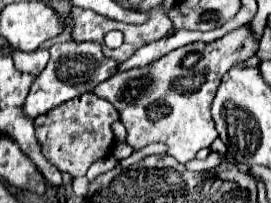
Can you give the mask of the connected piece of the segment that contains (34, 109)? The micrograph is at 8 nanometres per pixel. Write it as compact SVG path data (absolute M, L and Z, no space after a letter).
M63 42L63 44L53 44L49 48L49 64L47 68L37 76L35 84L29 90L27 96L27 104L25 104L25 112L31 118L41 116L43 112L49 112L51 108L55 108L57 104L63 104L71 98L83 96L87 92L91 92L97 84L101 84L103 80L111 78L117 70L119 70L119 62L107 58L101 50L99 42Z

